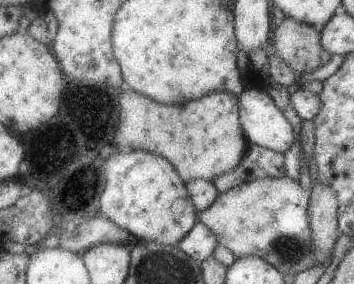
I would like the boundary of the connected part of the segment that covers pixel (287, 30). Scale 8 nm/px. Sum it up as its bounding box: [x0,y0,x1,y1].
[274,17,332,74]

